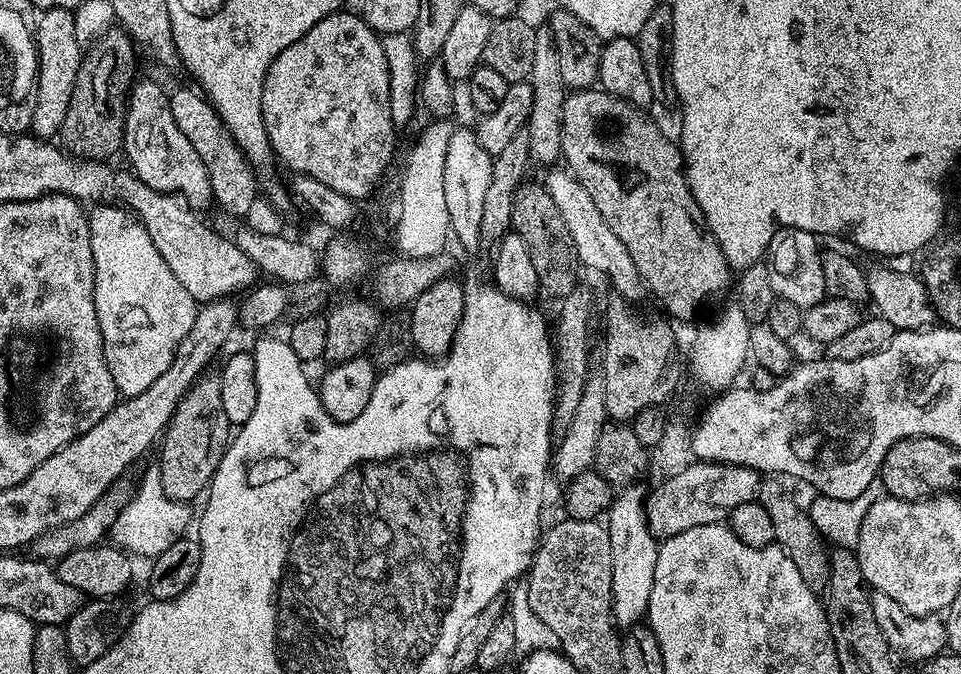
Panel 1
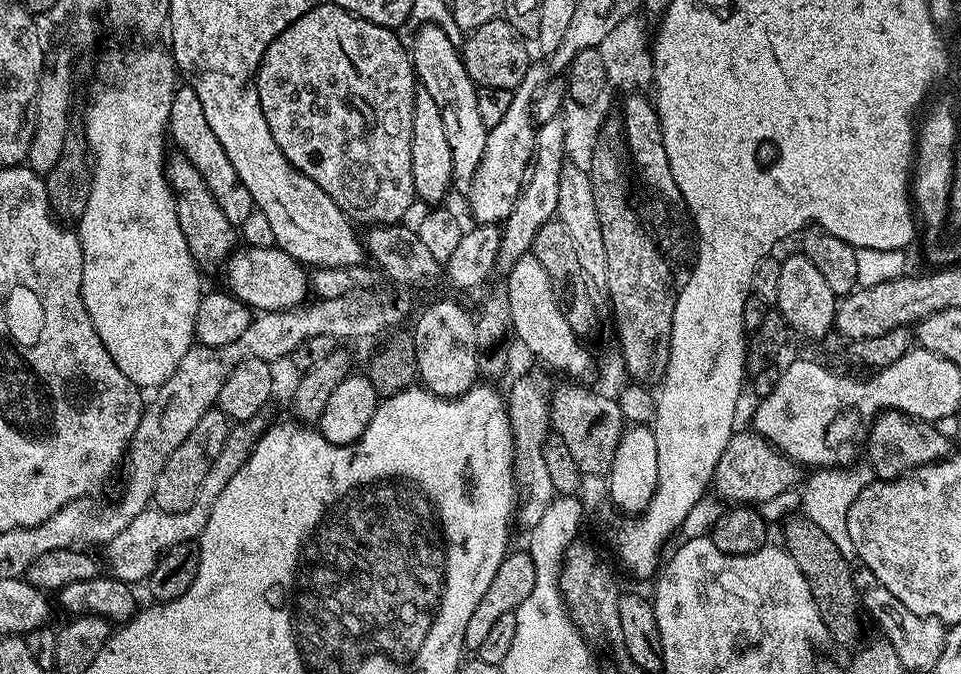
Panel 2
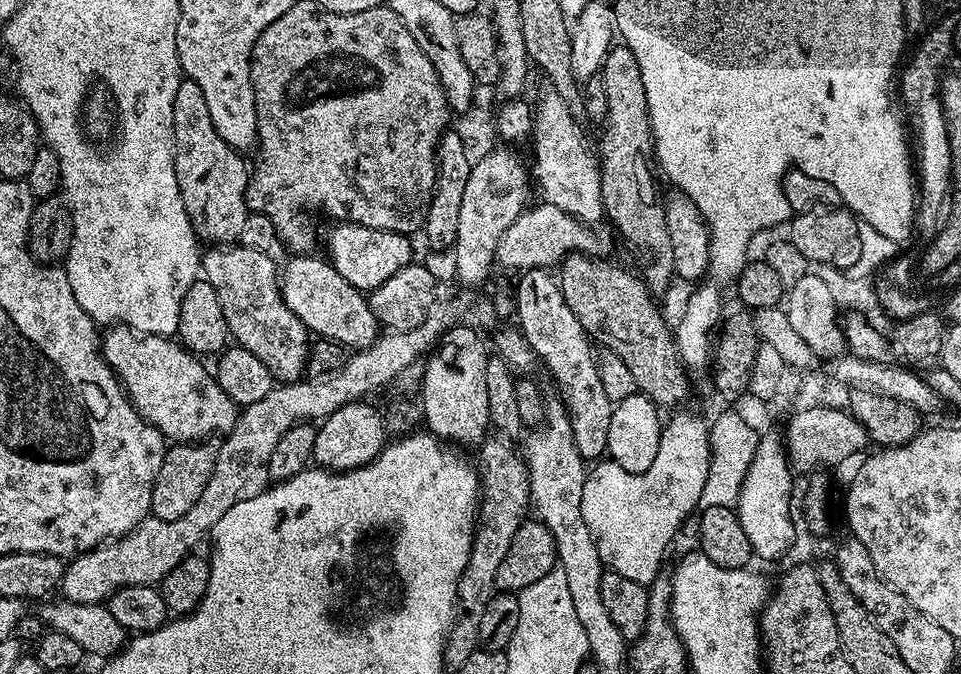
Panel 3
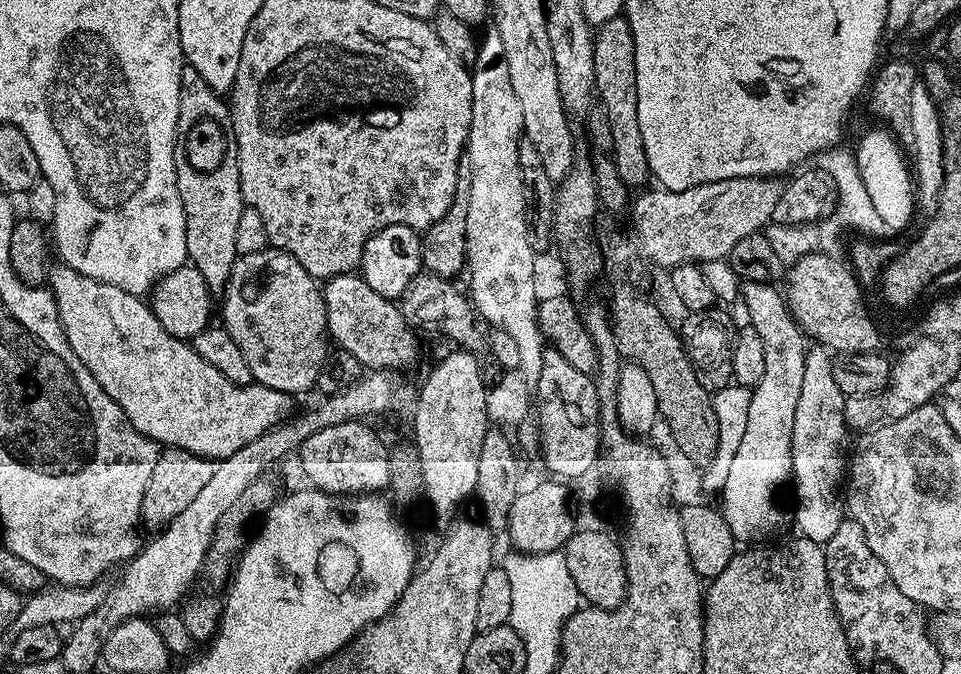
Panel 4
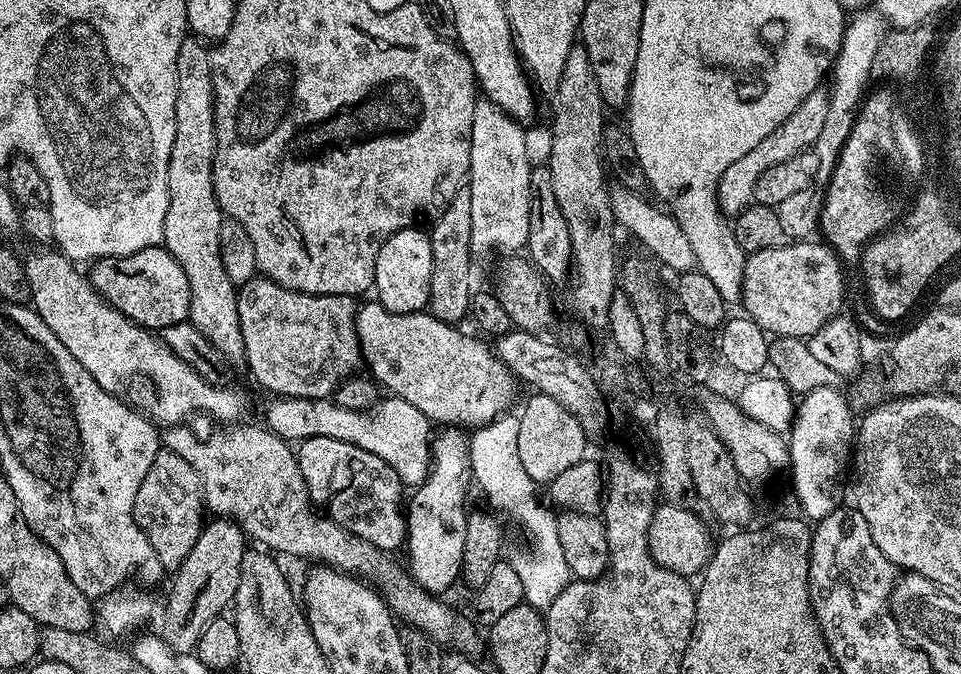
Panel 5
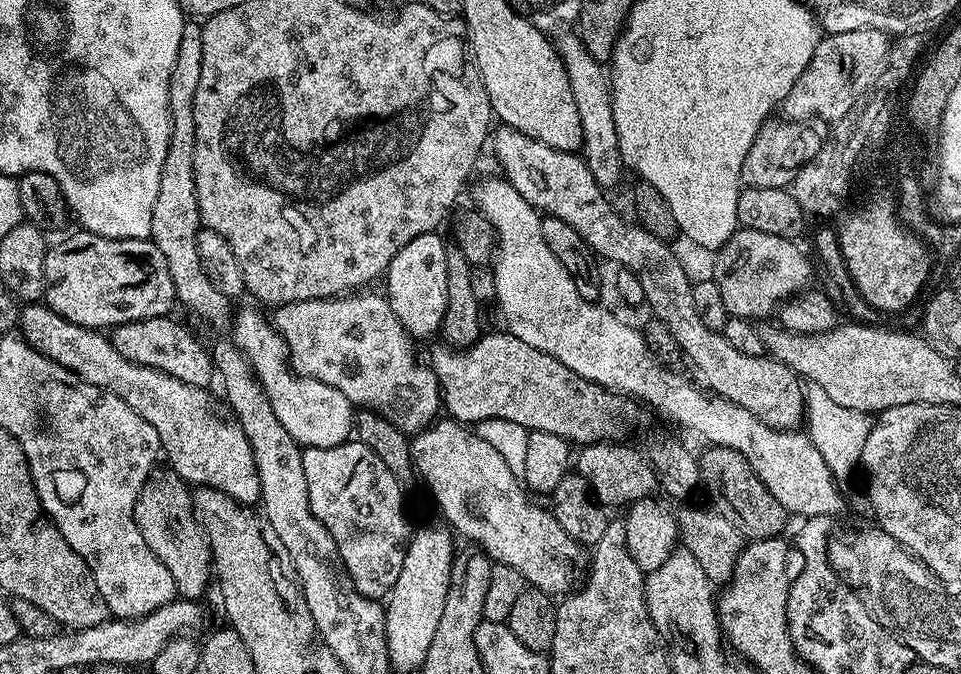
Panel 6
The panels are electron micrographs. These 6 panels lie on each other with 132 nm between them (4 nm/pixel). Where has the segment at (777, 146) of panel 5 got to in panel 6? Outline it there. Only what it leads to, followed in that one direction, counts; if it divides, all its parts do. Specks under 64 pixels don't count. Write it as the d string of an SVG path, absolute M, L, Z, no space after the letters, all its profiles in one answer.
M878 27L827 33L821 37L810 62L784 99L783 115L796 122L812 116L830 120L829 122L841 120L851 106L865 95L863 92L876 84L873 75L882 70L883 39L887 34L883 27Z

